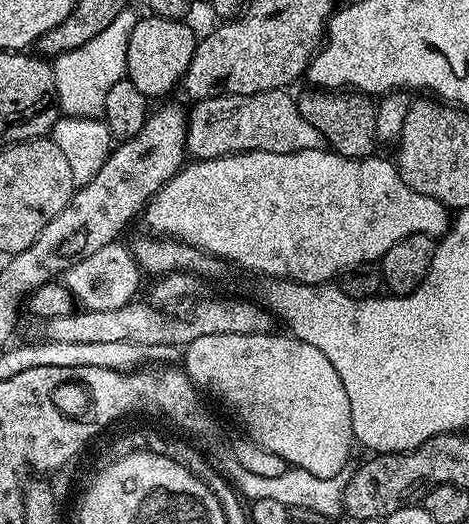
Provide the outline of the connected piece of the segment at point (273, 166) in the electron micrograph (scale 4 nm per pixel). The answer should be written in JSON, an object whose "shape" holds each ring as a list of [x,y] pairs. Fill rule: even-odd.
{"shape":[[[309,149],[297,153],[241,151],[233,155],[218,155],[215,159],[191,161],[180,167],[179,172],[147,203],[145,215],[147,213],[147,227],[151,230],[148,232],[219,256],[220,253],[229,253],[231,219],[251,219],[251,215],[245,215],[251,211],[263,211],[265,217],[273,217],[273,209],[281,209],[281,219],[293,219],[293,241],[289,243],[283,239],[281,243],[281,235],[277,233],[279,239],[273,243],[273,251],[269,251],[277,259],[267,261],[265,265],[263,257],[263,263],[257,263],[259,268],[254,274],[292,279],[298,283],[329,283],[362,263],[382,260],[384,253],[405,237],[442,237],[453,222],[452,212],[446,205],[405,185],[398,166],[392,160],[390,163],[379,158],[350,159],[330,149]]]}

